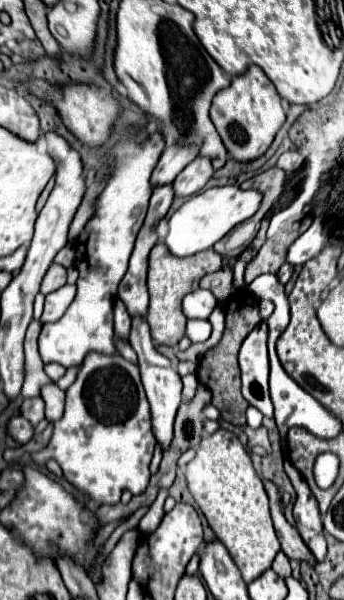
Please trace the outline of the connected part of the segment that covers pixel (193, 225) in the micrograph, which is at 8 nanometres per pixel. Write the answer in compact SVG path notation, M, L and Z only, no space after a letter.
M217 186L207 188L195 196L191 196L171 218L169 230L165 236L165 244L175 256L193 256L197 252L213 248L229 230L233 230L239 222L251 218L261 204L263 194L259 190L241 190L239 186Z

